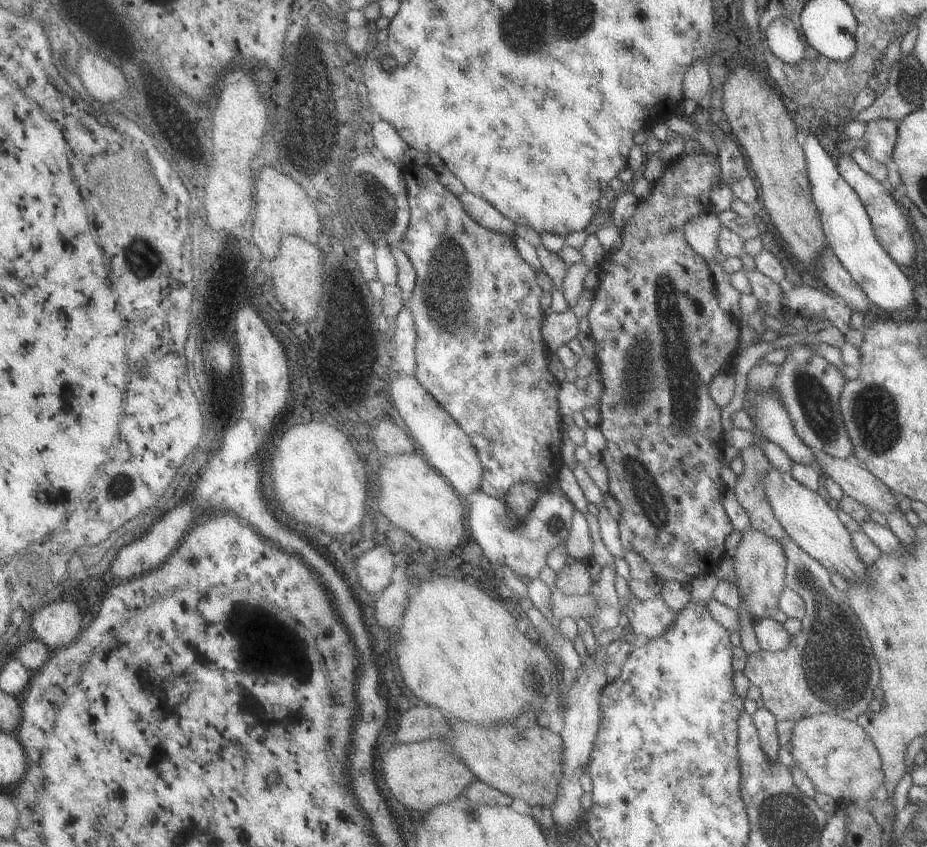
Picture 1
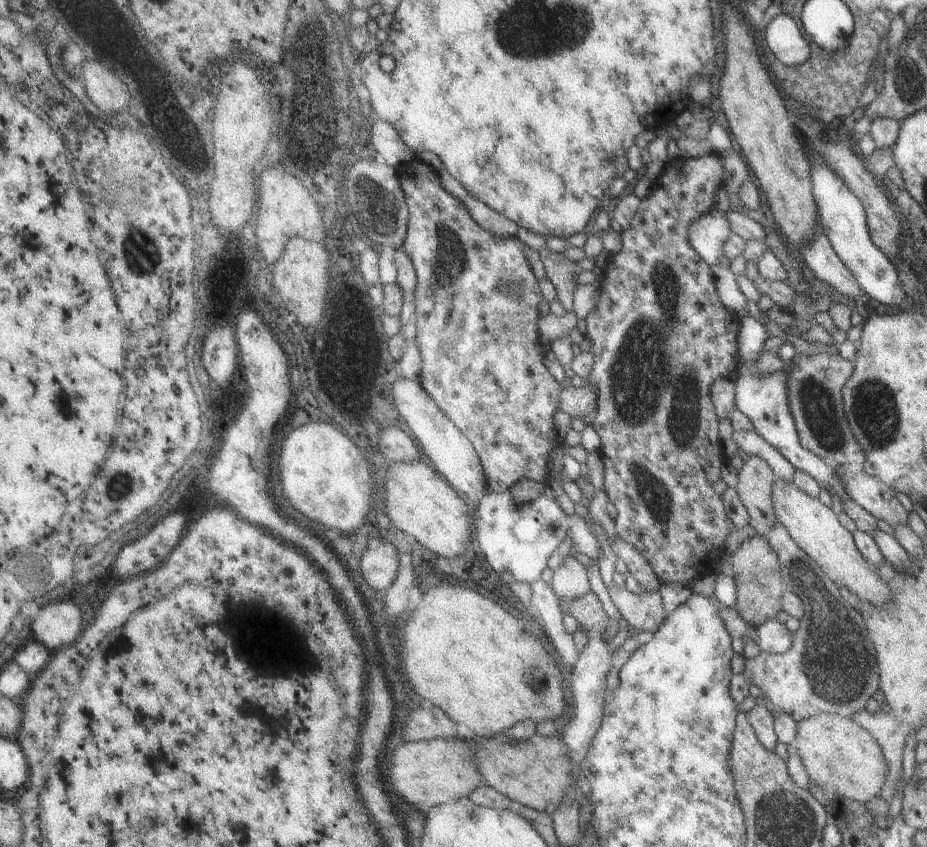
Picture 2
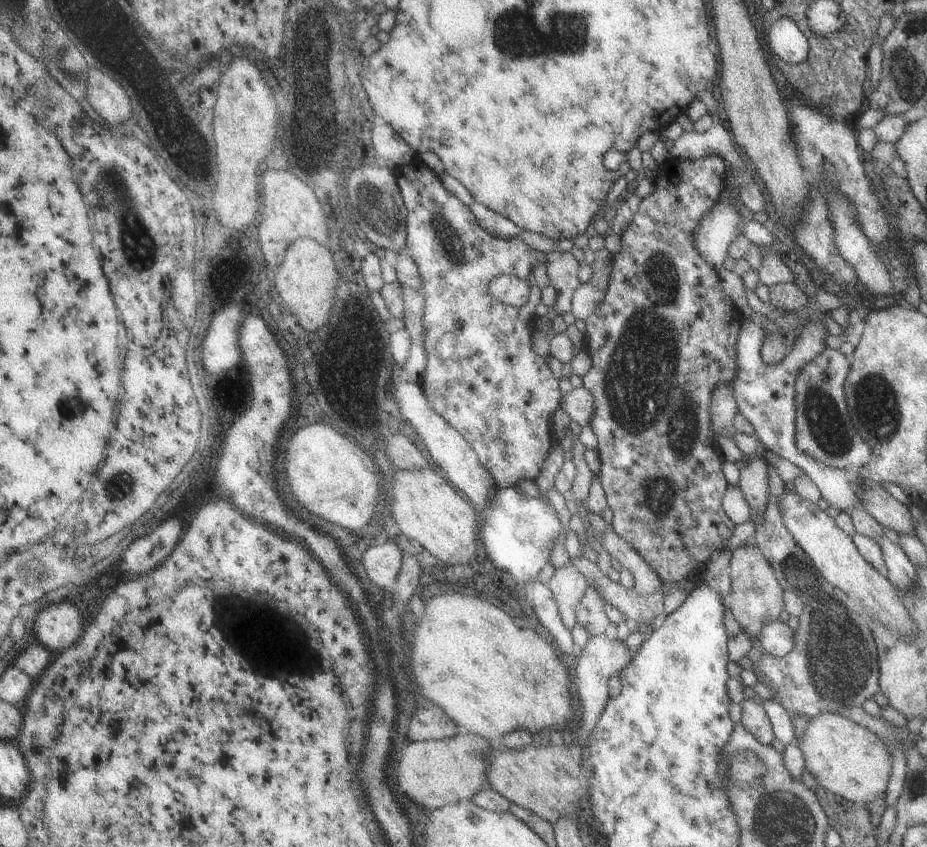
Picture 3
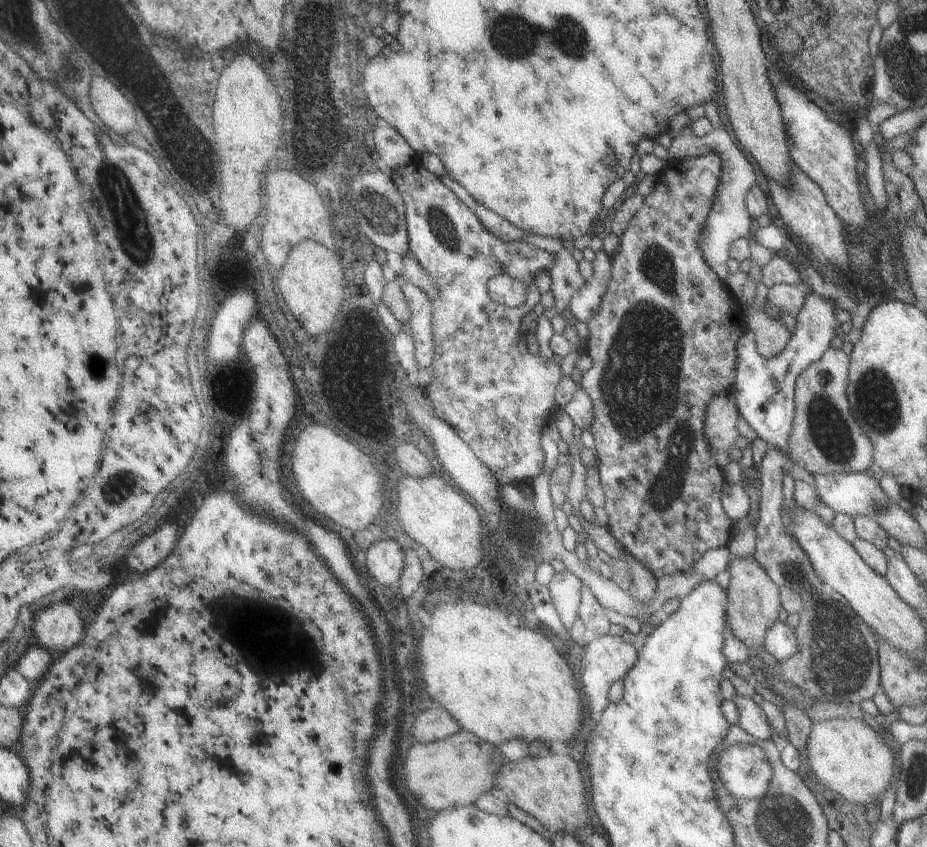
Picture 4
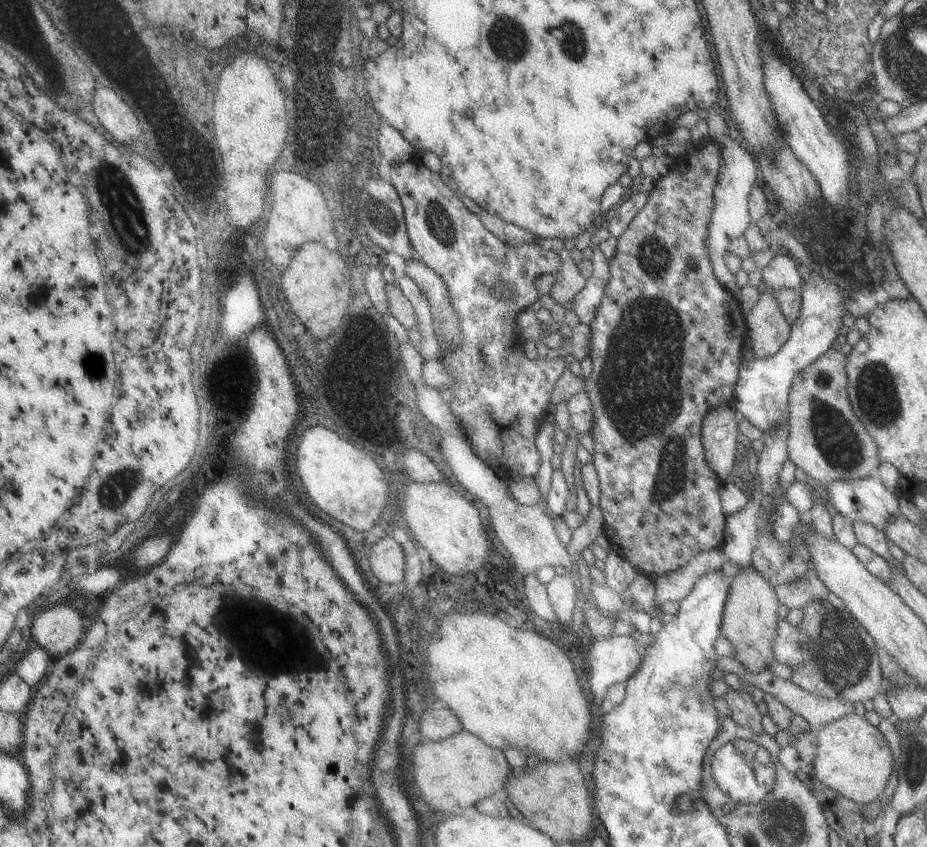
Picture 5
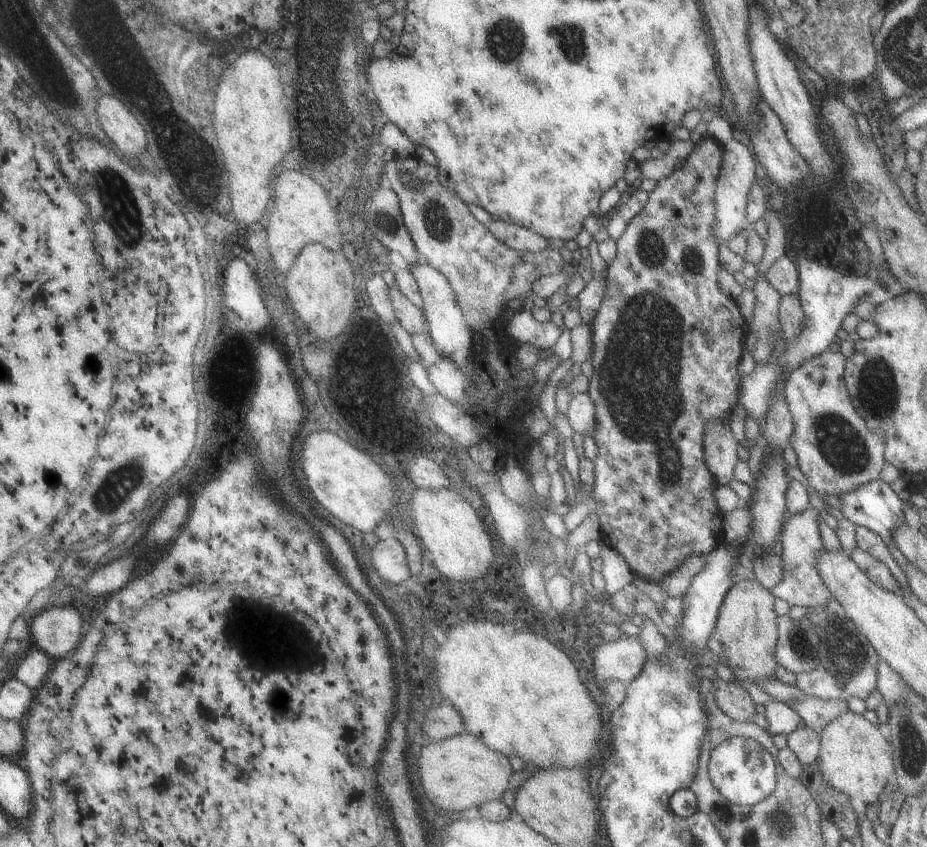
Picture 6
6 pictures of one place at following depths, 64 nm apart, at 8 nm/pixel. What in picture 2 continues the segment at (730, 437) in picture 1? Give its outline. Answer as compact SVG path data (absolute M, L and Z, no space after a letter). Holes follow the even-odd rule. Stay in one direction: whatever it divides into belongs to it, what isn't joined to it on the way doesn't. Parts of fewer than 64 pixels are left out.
M734 431L732 440L740 449L741 454L761 457L770 466L774 476L793 481L793 475L797 469L755 431Z

